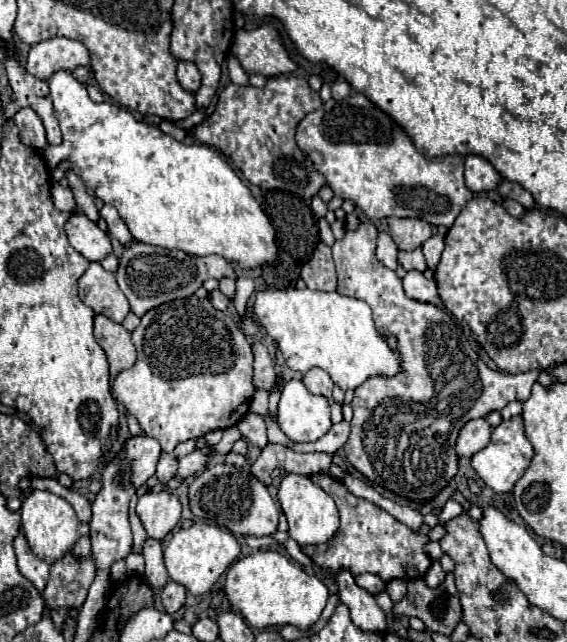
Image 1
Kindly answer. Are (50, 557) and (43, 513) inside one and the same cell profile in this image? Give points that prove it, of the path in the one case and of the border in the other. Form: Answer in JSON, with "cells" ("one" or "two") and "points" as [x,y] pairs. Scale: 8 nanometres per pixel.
{"cells":"one","points":[[50,546]]}

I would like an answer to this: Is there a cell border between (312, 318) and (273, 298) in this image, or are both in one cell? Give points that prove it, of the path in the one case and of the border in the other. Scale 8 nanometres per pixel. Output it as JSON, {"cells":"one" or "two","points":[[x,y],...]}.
{"cells":"one","points":[[305,323]]}

